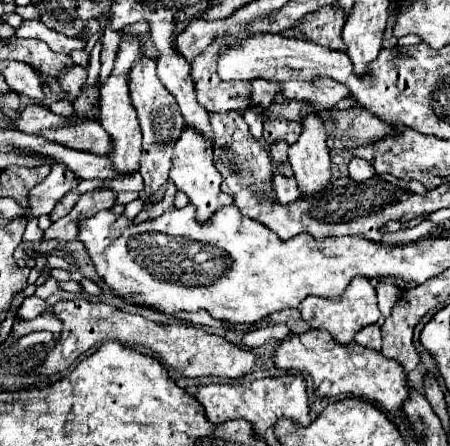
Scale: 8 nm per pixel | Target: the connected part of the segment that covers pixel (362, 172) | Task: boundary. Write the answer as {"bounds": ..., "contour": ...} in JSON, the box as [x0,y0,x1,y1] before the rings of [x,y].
{"bounds":[349,157,375,181],"contour":[[[353,157],[351,163],[349,163],[349,175],[355,181],[365,181],[365,179],[375,175],[375,169],[371,167],[371,163],[367,163],[367,161],[359,159],[359,157]]]}

